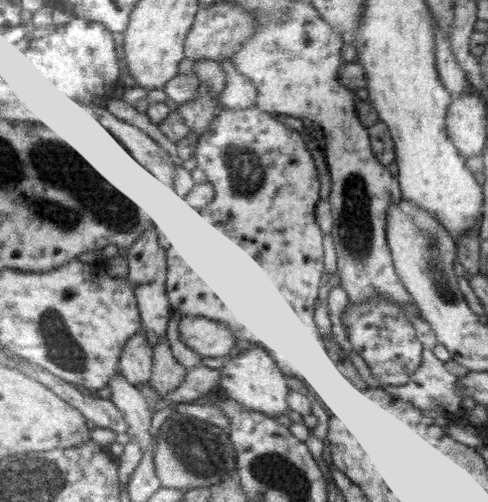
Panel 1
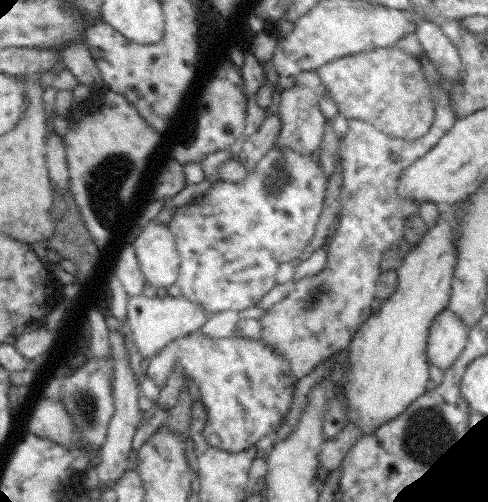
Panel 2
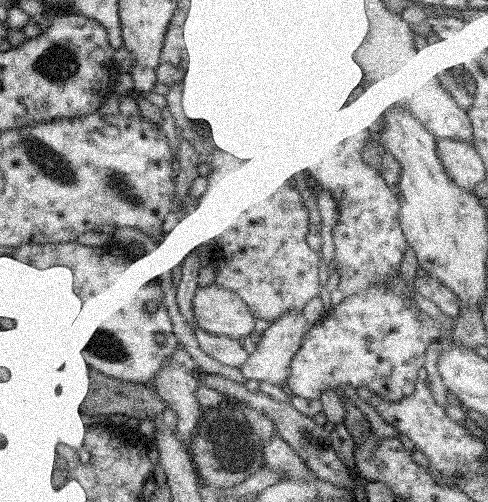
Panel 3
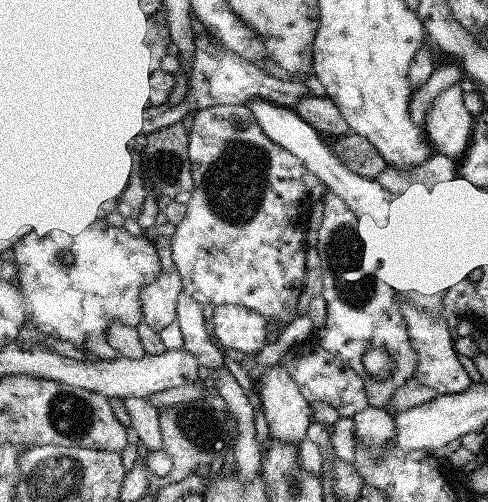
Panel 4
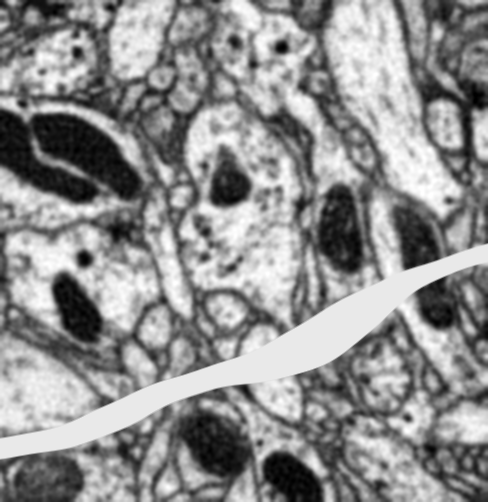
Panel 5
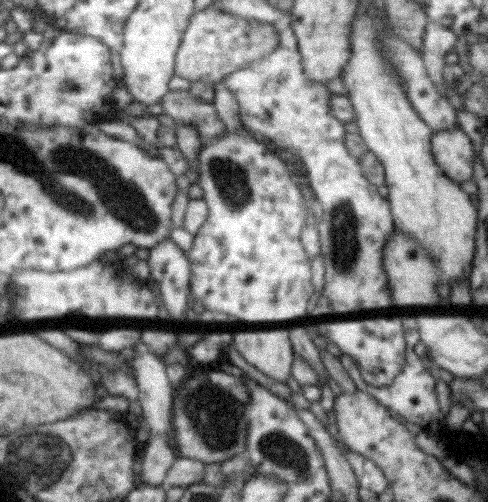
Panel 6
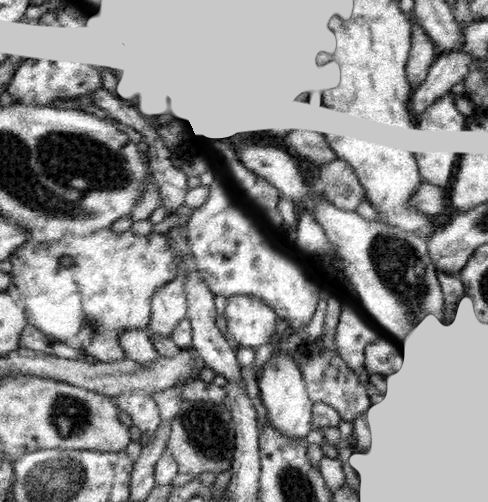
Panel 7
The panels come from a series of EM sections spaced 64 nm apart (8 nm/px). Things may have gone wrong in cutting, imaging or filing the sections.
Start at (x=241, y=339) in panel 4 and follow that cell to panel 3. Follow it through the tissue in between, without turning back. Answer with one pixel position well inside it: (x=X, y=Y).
(x=216, y=310)

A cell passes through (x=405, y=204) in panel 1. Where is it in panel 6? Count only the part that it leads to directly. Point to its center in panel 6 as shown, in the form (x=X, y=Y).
(x=453, y=341)

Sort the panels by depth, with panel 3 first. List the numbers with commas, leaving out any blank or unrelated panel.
3, 2, 6, 1, 5, 7, 4

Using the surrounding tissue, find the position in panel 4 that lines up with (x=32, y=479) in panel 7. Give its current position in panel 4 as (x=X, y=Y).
(x=28, y=474)

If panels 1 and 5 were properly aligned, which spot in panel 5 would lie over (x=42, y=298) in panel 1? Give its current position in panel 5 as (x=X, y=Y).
(x=56, y=260)

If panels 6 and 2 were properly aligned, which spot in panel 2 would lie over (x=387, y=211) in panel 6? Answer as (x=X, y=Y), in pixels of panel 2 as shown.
(x=360, y=319)

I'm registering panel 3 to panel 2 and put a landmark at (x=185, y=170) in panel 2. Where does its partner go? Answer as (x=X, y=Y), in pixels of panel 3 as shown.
(x=165, y=224)

